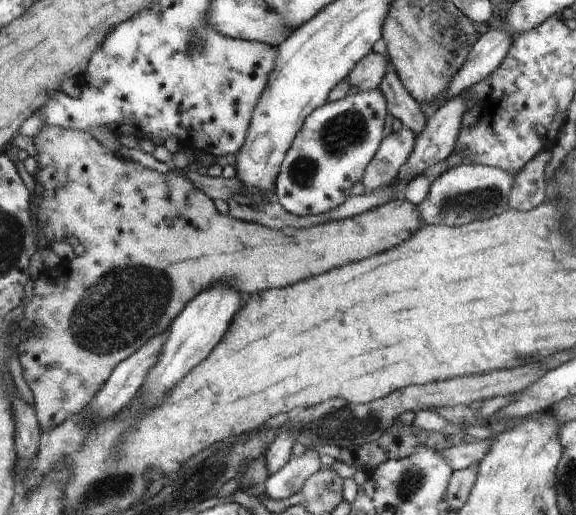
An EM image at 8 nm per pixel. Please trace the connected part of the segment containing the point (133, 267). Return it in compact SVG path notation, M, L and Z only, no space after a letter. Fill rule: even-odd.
M46 125L40 130L40 134L33 139L34 146L38 150L36 156L38 169L35 179L40 182L41 186L42 196L40 196L40 204L38 204L37 218L42 226L42 232L46 235L49 245L52 241L66 240L66 236L76 236L76 240L86 250L82 256L76 256L70 262L63 262L57 267L44 270L39 274L33 287L33 296L25 304L24 311L17 322L18 340L20 342L16 346L16 352L22 366L24 380L34 396L33 406L41 430L50 430L50 428L64 423L66 419L70 419L83 412L92 400L96 398L97 392L108 382L109 376L117 368L116 365L131 354L134 354L150 338L166 332L172 320L178 316L186 304L194 296L204 292L206 288L212 288L212 286L222 282L238 288L241 294L259 293L272 288L286 288L301 280L320 276L333 268L340 268L342 265L364 260L365 258L380 254L380 252L387 251L389 248L394 248L394 246L402 244L410 236L414 236L414 232L418 232L418 228L423 226L418 206L408 202L406 199L392 199L378 206L378 208L363 212L360 216L354 216L354 218L326 222L326 224L311 226L310 228L297 229L286 227L274 230L258 223L236 220L236 218L232 218L230 215L217 212L214 201L208 198L202 190L198 190L194 184L190 184L190 180L182 172L172 172L170 170L166 173L158 173L158 171L144 167L135 161L122 160L114 152L106 150L88 131L73 131L72 129L55 127L54 125Z

